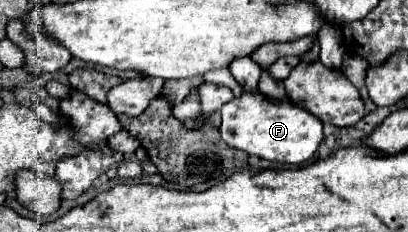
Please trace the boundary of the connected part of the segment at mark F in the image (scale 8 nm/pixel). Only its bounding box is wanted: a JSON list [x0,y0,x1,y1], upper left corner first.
[222,58,322,164]

